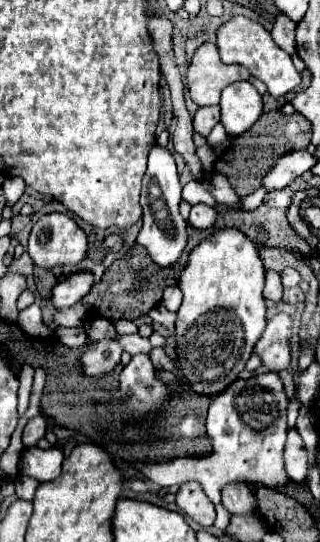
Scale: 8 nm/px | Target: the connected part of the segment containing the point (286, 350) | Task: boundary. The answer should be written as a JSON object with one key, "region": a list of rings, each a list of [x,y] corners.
{"region":[[[276,314],[268,320],[264,334],[254,346],[254,354],[262,358],[266,370],[282,370],[290,364],[290,328],[292,320],[286,314]]]}

